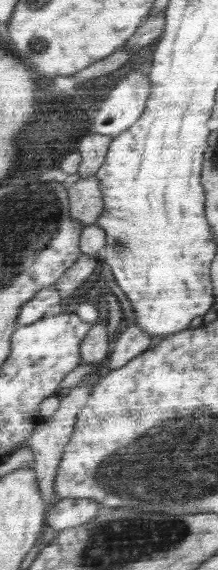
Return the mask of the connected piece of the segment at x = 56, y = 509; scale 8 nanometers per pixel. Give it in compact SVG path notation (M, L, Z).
M89 498L55 500L47 512L47 526L57 532L87 524L99 514L101 507L101 503Z

